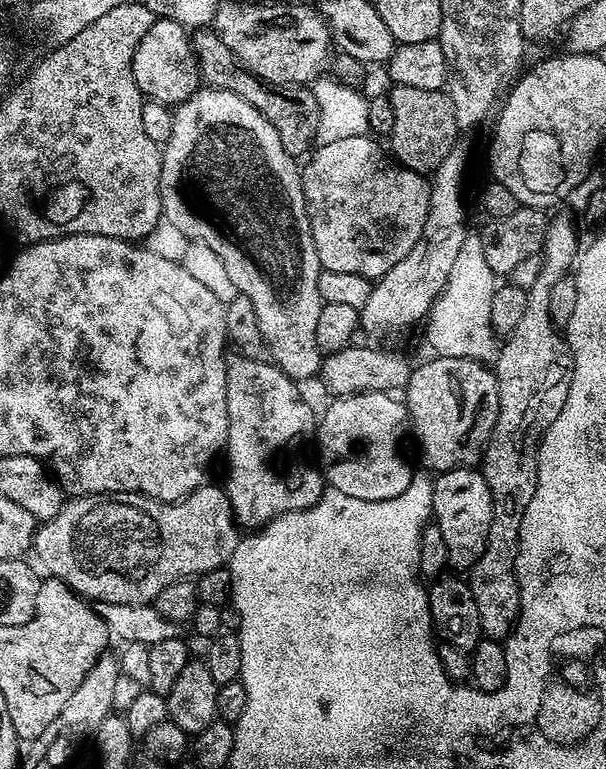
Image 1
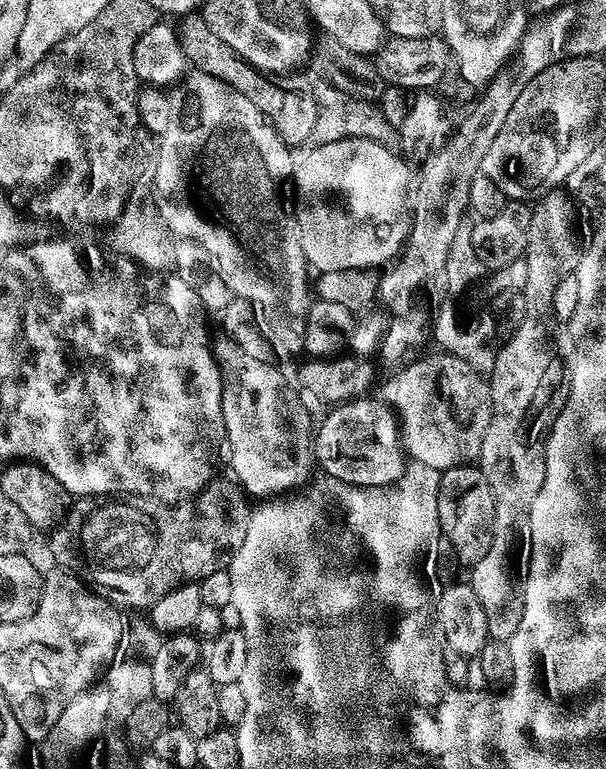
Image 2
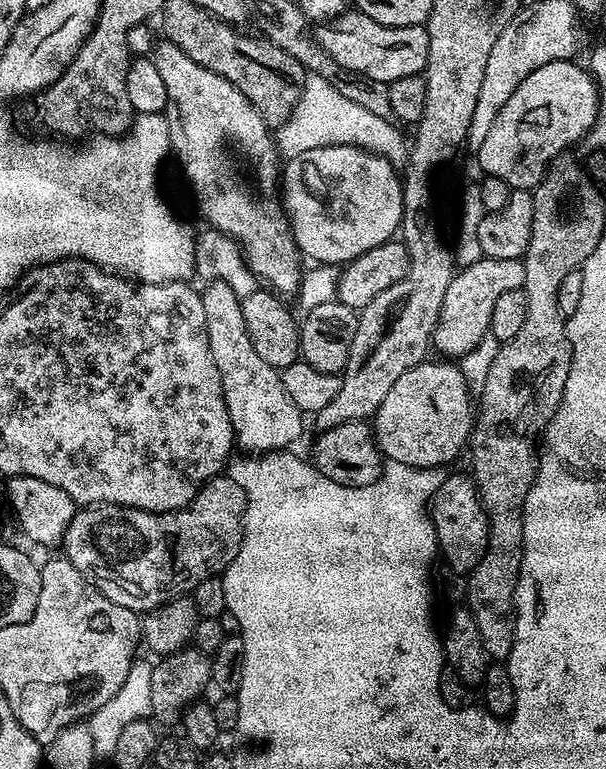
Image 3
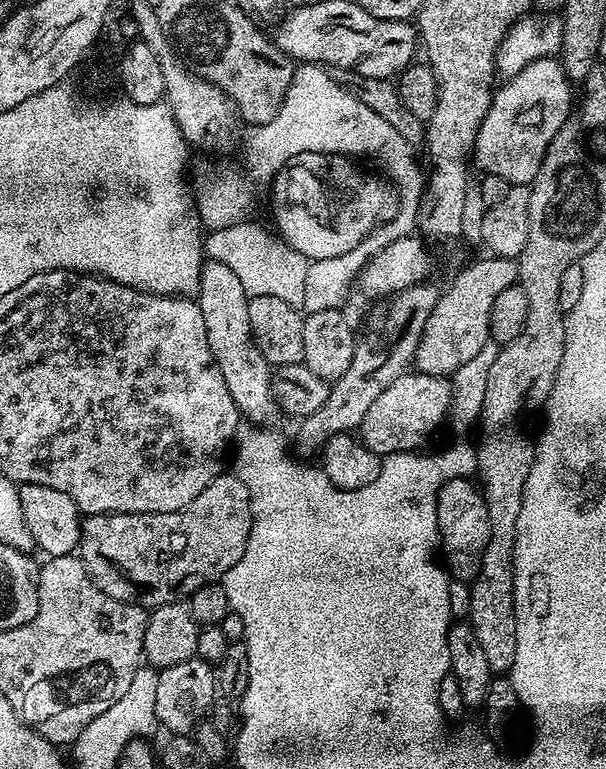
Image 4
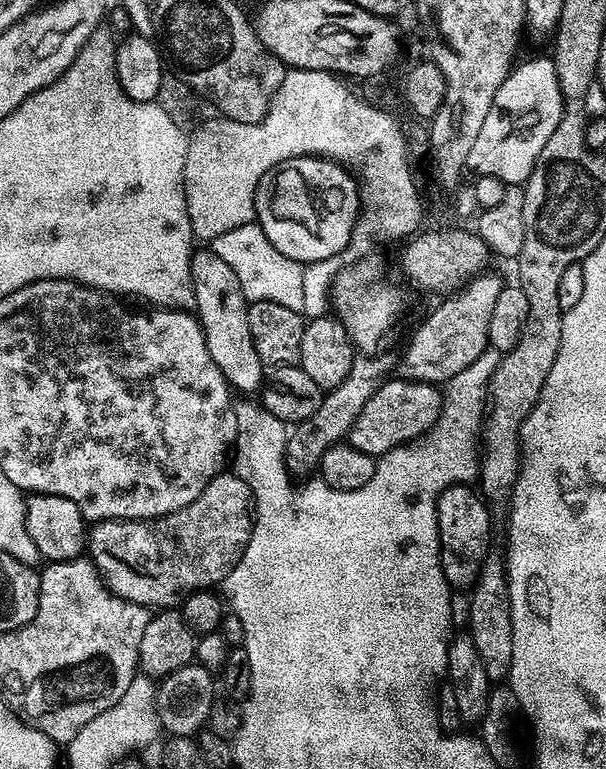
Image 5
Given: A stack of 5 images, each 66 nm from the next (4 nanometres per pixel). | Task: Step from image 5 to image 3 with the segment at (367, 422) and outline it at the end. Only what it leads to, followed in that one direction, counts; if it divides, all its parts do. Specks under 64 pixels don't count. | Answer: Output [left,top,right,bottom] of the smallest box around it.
[374,362,474,468]

